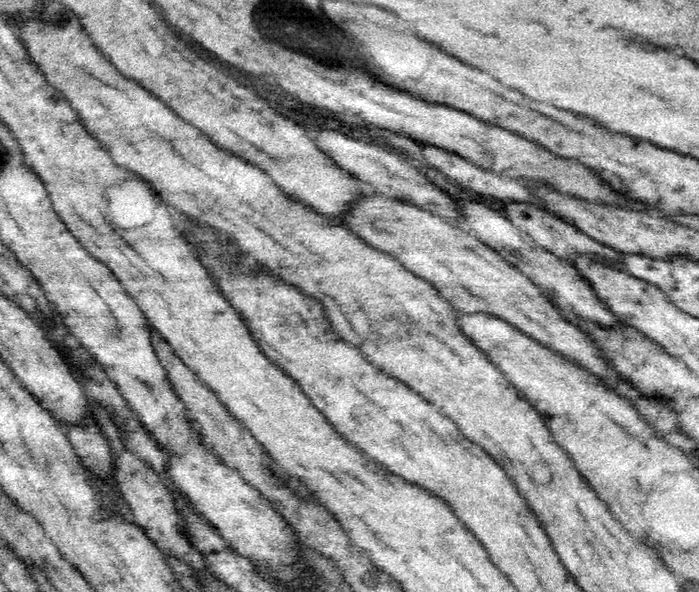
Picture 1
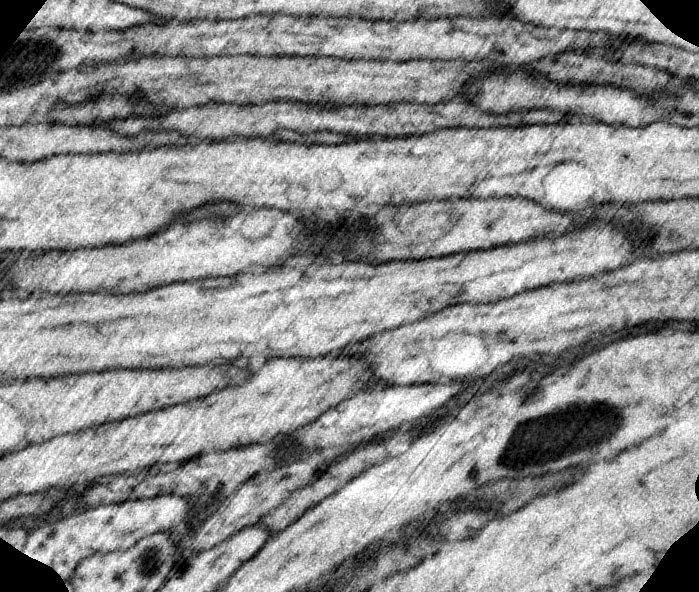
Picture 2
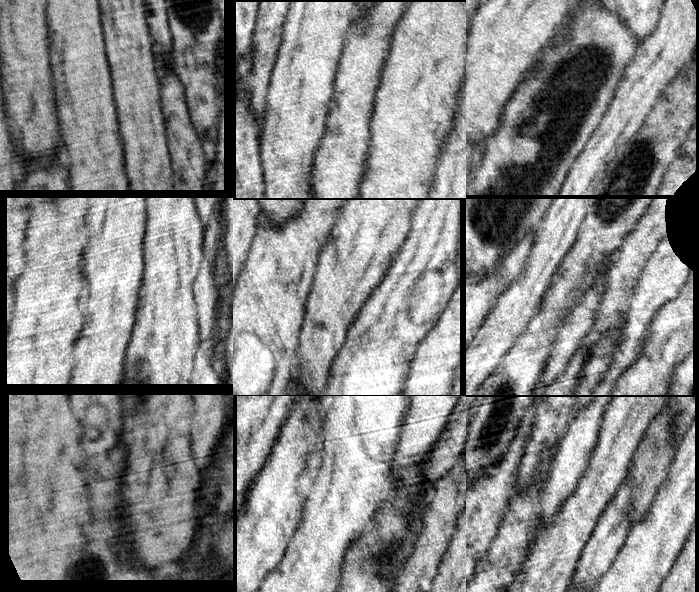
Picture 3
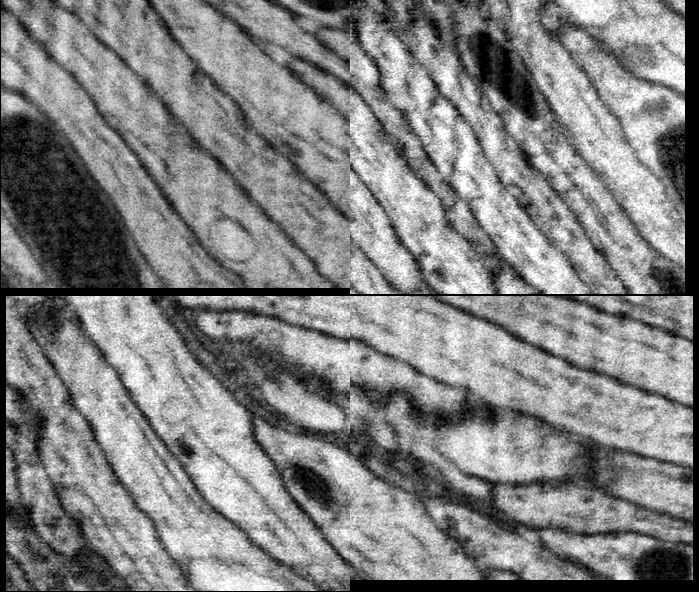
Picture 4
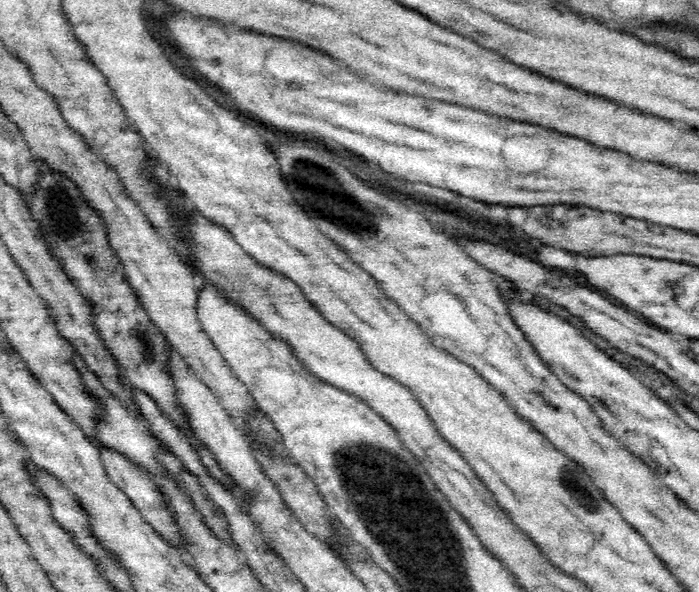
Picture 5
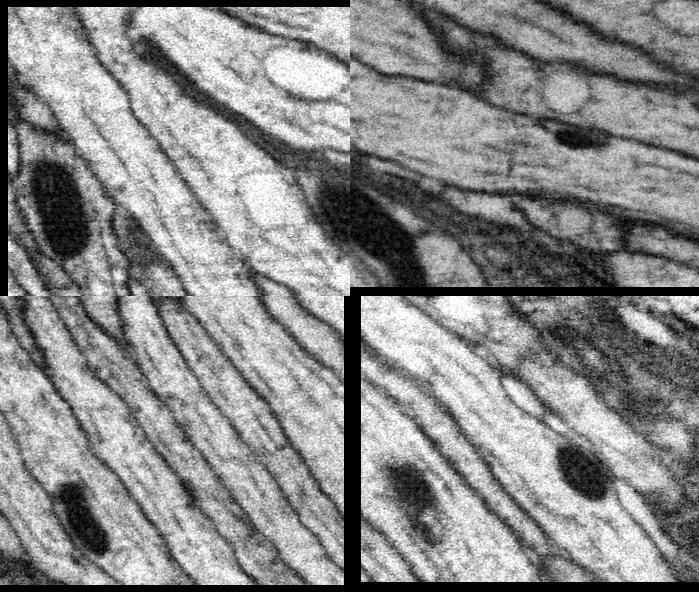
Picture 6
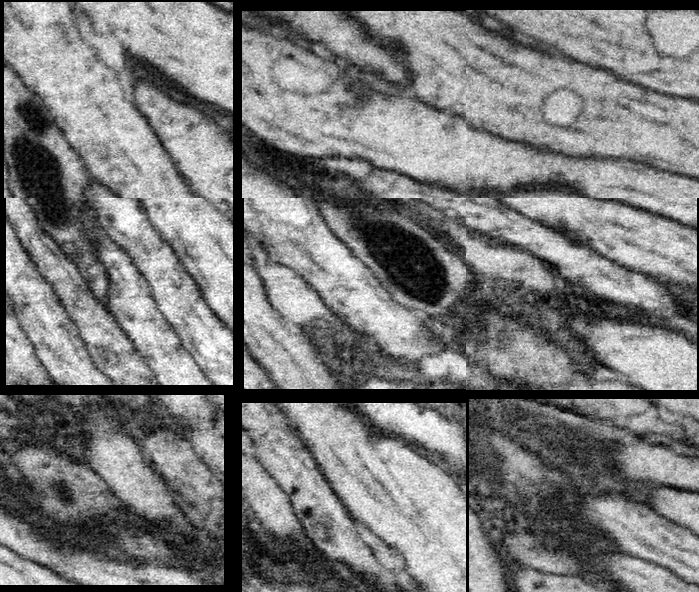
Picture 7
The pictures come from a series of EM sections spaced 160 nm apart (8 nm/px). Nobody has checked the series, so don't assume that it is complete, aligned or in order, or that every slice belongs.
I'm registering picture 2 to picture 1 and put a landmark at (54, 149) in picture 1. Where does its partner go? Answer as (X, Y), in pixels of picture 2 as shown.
(656, 163)

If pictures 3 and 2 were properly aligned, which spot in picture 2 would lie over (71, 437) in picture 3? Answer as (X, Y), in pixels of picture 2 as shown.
(610, 479)

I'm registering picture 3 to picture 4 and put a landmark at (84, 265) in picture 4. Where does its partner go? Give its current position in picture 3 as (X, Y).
(574, 109)

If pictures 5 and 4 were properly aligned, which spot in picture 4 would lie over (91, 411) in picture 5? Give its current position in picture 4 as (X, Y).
(435, 120)

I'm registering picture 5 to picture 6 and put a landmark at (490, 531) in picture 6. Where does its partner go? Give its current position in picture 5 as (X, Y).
(479, 542)

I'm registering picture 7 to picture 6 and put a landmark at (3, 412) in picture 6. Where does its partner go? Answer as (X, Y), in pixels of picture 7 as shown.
(0, 412)

